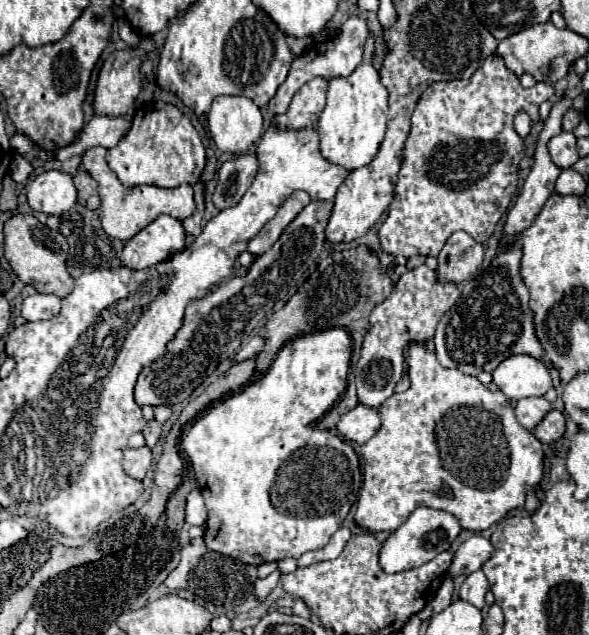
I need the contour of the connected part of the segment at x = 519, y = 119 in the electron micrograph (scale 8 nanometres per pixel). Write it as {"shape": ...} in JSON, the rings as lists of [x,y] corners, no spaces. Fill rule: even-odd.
{"shape":[[[520,111],[520,113],[516,115],[516,119],[514,119],[514,127],[516,127],[516,131],[518,131],[520,137],[526,137],[526,135],[530,133],[530,127],[532,127],[530,117],[528,117],[524,111]]]}

